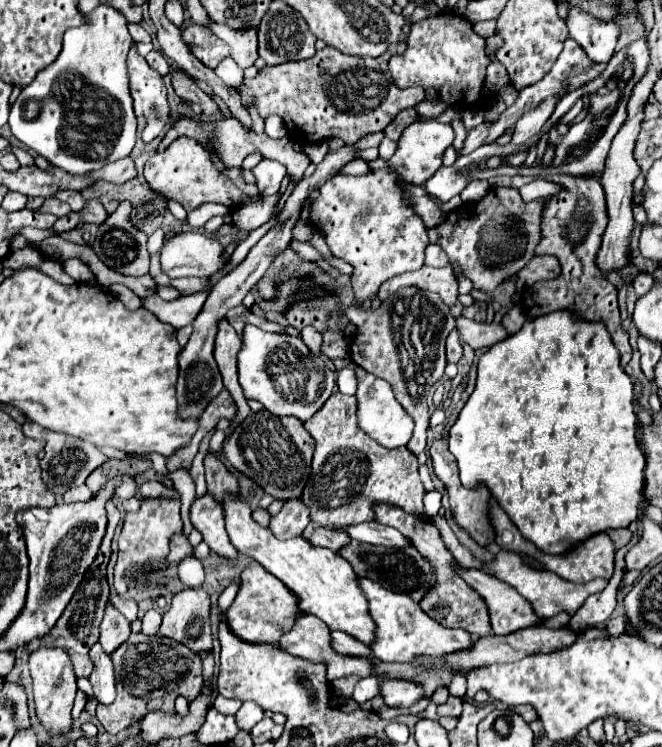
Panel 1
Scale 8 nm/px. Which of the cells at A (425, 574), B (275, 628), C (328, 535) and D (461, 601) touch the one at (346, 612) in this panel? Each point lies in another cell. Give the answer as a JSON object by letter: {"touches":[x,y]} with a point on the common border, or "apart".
{"A":{"touches":[349,563]},"B":{"touches":[279,581]},"C":{"touches":[321,546]},"D":"apart"}

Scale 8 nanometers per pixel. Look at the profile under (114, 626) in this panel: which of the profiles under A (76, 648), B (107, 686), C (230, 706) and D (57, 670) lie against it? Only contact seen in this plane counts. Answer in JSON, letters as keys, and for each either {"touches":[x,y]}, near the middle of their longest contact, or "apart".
{"A":{"touches":[101,622]},"B":{"touches":[103,649]},"C":"apart","D":"apart"}

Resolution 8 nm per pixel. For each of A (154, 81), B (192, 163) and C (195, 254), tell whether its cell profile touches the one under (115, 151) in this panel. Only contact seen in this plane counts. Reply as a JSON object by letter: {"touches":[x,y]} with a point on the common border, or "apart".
{"A":{"touches":[128,82]},"B":"apart","C":"apart"}

